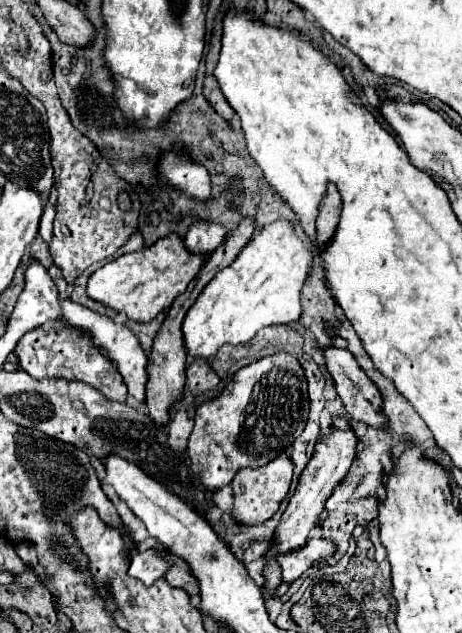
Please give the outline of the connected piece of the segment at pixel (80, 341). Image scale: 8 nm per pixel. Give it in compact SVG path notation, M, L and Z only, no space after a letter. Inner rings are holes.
M47 322L43 326L37 326L29 330L19 342L17 342L17 358L21 364L21 370L31 374L33 378L65 378L65 380L79 380L85 382L97 390L101 390L107 398L125 402L127 390L121 382L121 376L117 376L117 368L99 354L87 336L81 336L77 330L67 328L63 322Z

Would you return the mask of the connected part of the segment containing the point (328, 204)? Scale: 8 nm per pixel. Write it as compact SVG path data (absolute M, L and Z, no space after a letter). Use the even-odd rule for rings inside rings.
M329 184L327 188L329 190L319 204L319 214L315 220L315 240L299 238L289 220L275 220L261 228L237 254L233 264L221 270L209 282L209 286L205 286L203 294L183 320L187 354L193 358L211 358L223 344L245 344L265 326L301 320L299 294L313 268L313 256L319 254L333 238L341 214L341 196L335 184Z

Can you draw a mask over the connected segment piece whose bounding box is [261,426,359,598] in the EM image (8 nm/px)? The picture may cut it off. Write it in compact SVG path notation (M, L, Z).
M333 426L329 430L329 434L325 436L319 436L317 444L315 444L315 452L313 452L313 458L309 460L307 468L303 470L301 478L299 478L299 484L297 484L297 490L295 494L289 498L289 504L285 508L285 512L281 514L281 520L279 520L279 526L275 528L275 536L273 536L273 544L271 548L267 550L265 554L265 568L263 568L263 594L267 598L275 598L275 592L281 584L281 568L277 564L277 556L279 554L285 554L285 552L293 552L293 550L299 550L301 546L307 544L307 538L309 538L309 532L319 526L321 522L321 512L325 510L325 502L327 498L333 494L333 488L347 476L355 456L357 456L357 444L359 444L359 438L355 434L353 428L337 428Z

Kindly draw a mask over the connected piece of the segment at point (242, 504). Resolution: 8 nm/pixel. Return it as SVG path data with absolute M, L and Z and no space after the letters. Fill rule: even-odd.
M279 454L275 460L267 462L261 468L239 470L231 482L233 498L235 498L235 508L233 508L235 520L243 524L261 524L269 520L279 510L281 500L287 496L291 478L293 478L293 462L287 454Z

